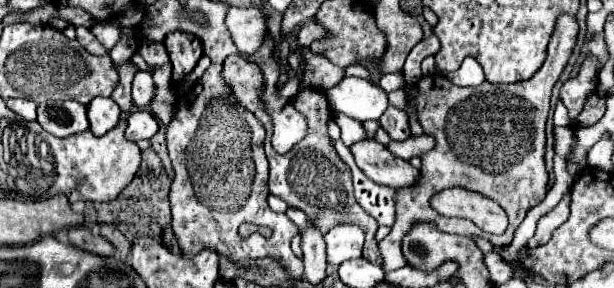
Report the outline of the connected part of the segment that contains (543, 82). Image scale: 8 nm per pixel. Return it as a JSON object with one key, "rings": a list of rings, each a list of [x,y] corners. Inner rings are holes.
{"rings":[[[560,16],[556,30],[550,38],[548,56],[542,68],[522,84],[490,84],[482,82],[480,86],[436,86],[434,76],[422,76],[414,90],[416,96],[406,96],[408,106],[414,108],[424,134],[434,136],[436,146],[422,154],[422,180],[418,188],[398,188],[396,190],[396,222],[390,234],[380,242],[380,254],[384,258],[384,272],[402,268],[406,258],[402,256],[402,236],[406,236],[414,220],[434,220],[438,228],[462,236],[486,236],[494,246],[506,244],[514,238],[514,230],[524,220],[526,212],[540,204],[546,196],[548,172],[544,168],[544,126],[550,110],[550,94],[558,76],[562,74],[570,52],[576,42],[578,24],[572,16]],[[462,186],[476,190],[492,200],[496,200],[508,214],[508,228],[502,236],[486,234],[474,224],[466,224],[466,218],[444,218],[430,208],[432,194]]]}

